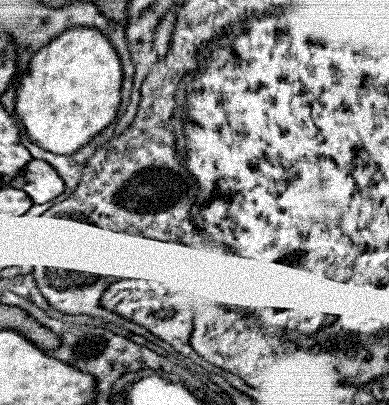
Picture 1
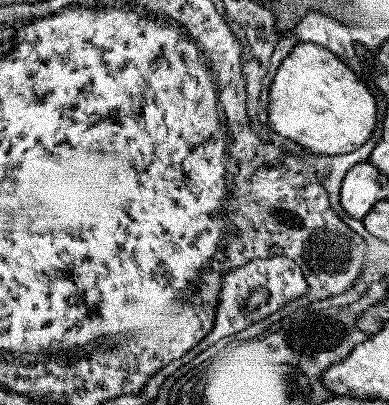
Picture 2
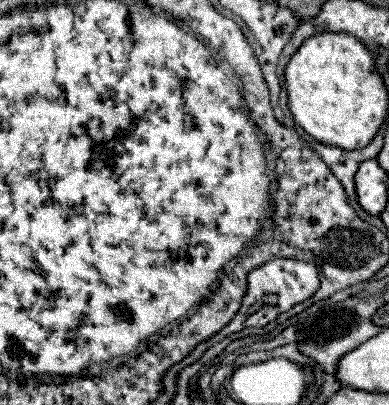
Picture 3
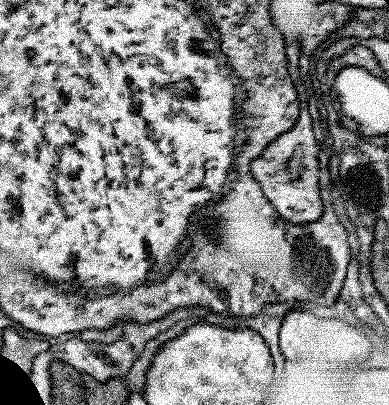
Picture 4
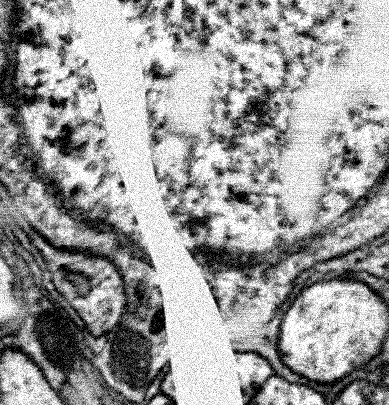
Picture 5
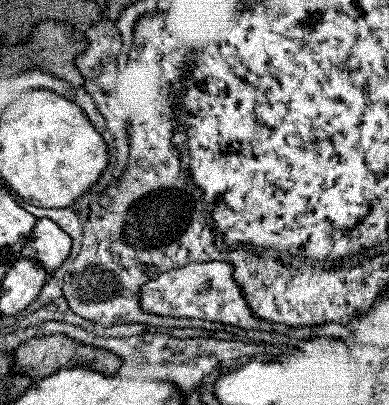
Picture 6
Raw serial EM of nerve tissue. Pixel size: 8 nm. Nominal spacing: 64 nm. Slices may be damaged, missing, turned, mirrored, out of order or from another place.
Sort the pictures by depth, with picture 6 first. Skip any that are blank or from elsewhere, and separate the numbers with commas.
6, 1, 4, 2, 5, 3

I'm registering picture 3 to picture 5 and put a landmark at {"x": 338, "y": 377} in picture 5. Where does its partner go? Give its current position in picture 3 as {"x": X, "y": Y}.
{"x": 380, "y": 88}

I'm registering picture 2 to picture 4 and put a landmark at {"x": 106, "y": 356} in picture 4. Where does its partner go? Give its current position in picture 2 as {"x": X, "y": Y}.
{"x": 252, "y": 35}

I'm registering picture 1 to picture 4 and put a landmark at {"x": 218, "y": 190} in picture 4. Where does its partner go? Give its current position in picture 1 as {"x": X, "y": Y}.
{"x": 189, "y": 215}

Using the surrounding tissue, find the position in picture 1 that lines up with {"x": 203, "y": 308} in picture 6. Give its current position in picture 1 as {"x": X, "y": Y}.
{"x": 160, "y": 320}

